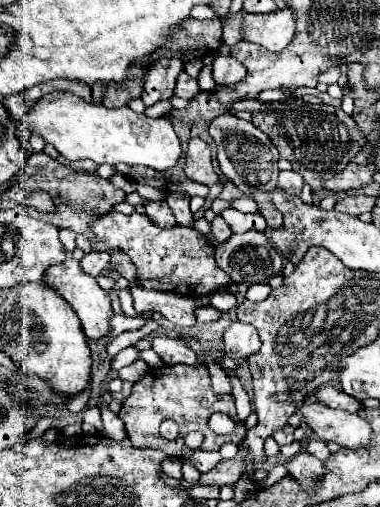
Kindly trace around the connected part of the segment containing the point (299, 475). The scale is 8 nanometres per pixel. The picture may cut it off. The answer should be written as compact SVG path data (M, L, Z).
M303 450L295 458L291 458L285 466L287 466L289 474L305 486L305 490L309 490L309 486L313 486L313 482L317 478L321 478L321 474L325 474L325 464L307 450Z

